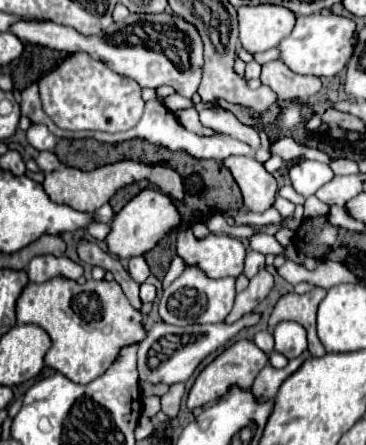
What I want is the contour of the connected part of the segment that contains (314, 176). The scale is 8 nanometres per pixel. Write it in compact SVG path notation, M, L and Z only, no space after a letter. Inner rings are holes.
M300 160L296 164L290 164L288 174L294 190L304 198L316 194L318 188L322 188L334 178L332 168L326 162L316 162L316 160Z

